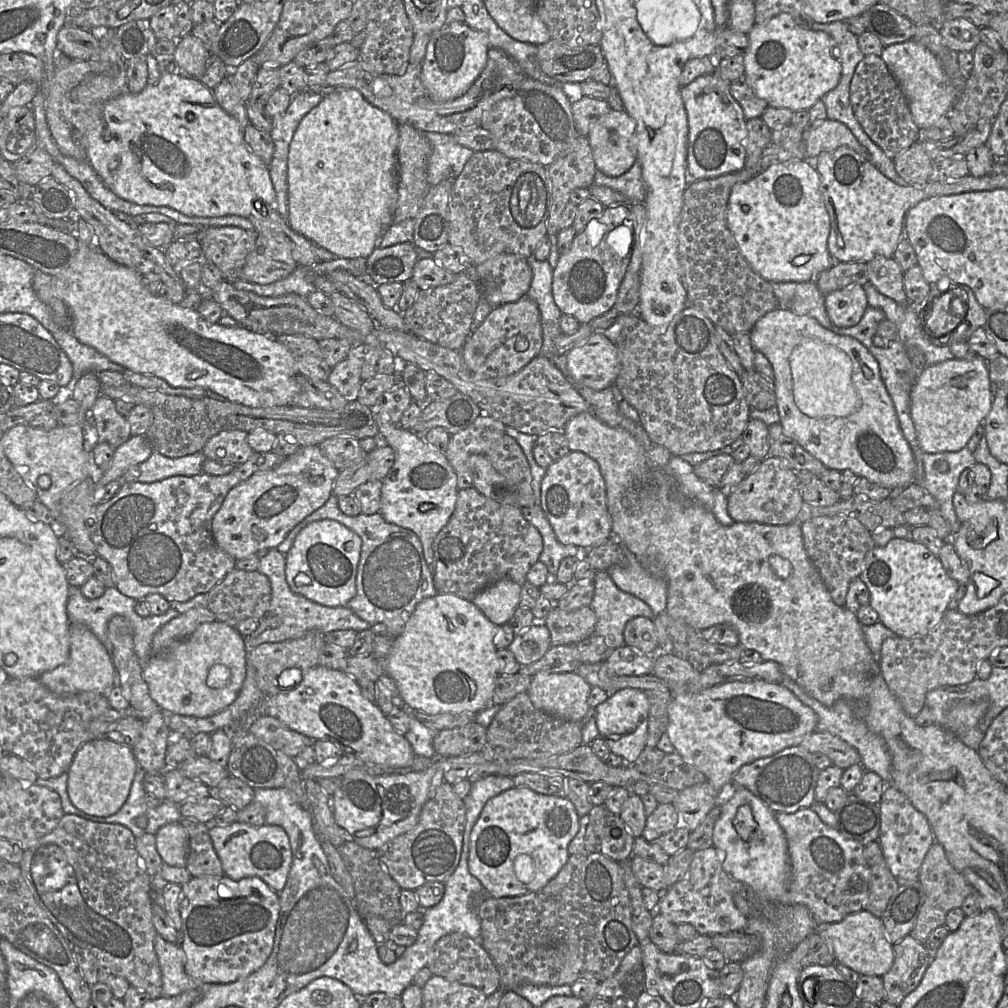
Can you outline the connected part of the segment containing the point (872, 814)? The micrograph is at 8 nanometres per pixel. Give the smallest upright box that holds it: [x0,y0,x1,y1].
[835,793,879,847]

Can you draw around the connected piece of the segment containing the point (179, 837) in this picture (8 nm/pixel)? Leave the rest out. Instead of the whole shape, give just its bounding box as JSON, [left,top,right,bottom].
[155,823,189,867]

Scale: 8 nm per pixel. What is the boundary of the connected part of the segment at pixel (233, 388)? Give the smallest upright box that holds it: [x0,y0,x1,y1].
[51,217,302,408]

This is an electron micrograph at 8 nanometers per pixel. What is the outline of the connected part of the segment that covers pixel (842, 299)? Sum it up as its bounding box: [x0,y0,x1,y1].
[825,285,869,328]

